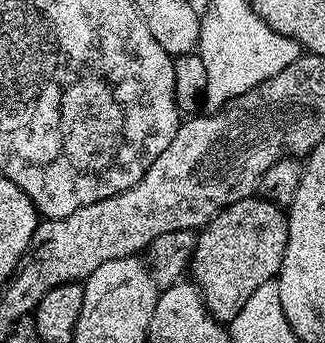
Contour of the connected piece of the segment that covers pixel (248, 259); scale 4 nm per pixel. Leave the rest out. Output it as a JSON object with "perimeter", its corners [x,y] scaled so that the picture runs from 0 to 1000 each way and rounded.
{"perimeter":[[[769,574],[689,603],[646,650],[615,665],[588,770],[588,813],[618,840],[631,886],[677,942],[702,948],[735,915],[735,901],[772,869],[772,854],[812,822],[849,816],[865,796],[883,726],[886,624],[831,580]]]}

